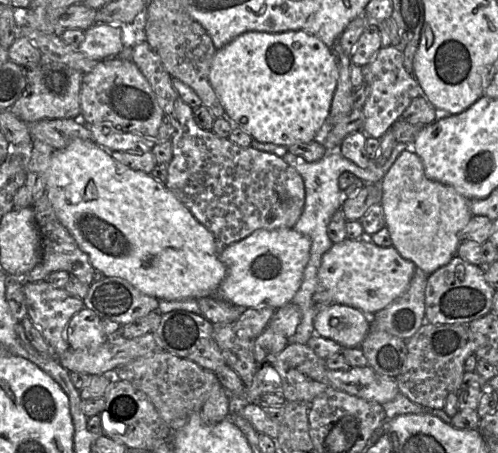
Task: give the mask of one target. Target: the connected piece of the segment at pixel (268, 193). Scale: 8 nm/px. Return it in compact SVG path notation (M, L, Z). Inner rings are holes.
M147 41L136 43L131 50L131 59L137 65L139 70L143 73L146 77L148 82L150 83L158 103L160 104L163 112L164 112L164 119L168 121L173 128L175 129L174 134L171 138L173 156L171 161L168 163L168 173L167 179L165 182L165 186L191 211L194 217L203 224L216 238L223 242L226 245L230 245L234 242L237 242L252 232L258 229L278 229L278 228L294 228L296 222L298 221L299 217L301 216L304 208L305 203L305 187L304 182L301 175L287 164L283 158L268 152L263 152L257 150L255 148L249 147L240 147L233 142L231 142L227 138L220 138L216 134L214 134L211 130L206 131L201 129L194 120L194 110L187 105L179 96L178 92L175 90L172 84L173 78L171 75L166 71L161 57L151 48Z

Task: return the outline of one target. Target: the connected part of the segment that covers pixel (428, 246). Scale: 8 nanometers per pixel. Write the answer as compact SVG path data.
M404 150L385 174L381 190L385 227L399 254L426 274L448 264L457 254L461 233L472 217L469 200L452 186L427 178L420 157L409 150Z

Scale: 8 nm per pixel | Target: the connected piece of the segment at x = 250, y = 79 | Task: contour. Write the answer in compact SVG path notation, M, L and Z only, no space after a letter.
M302 30L287 31L283 33L268 33L260 31L245 32L216 51L209 74L210 84L220 99L226 115L230 119L235 121L238 126L251 135L254 140L286 147L294 144L309 143L313 140L316 141L314 138L321 135L322 126L329 115L332 98L337 85L337 79L338 71L330 47L325 45L314 34Z

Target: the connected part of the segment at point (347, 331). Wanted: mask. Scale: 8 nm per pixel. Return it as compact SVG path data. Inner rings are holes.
M333 303L315 316L315 334L332 339L343 348L357 348L371 330L369 317L353 307Z

